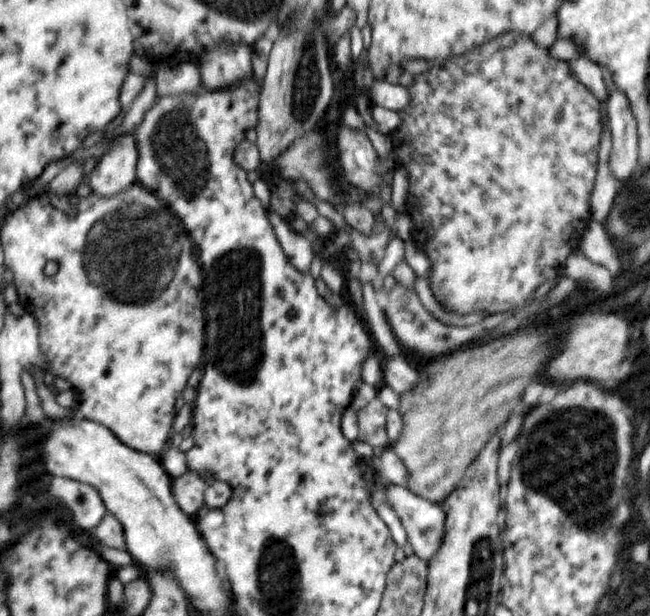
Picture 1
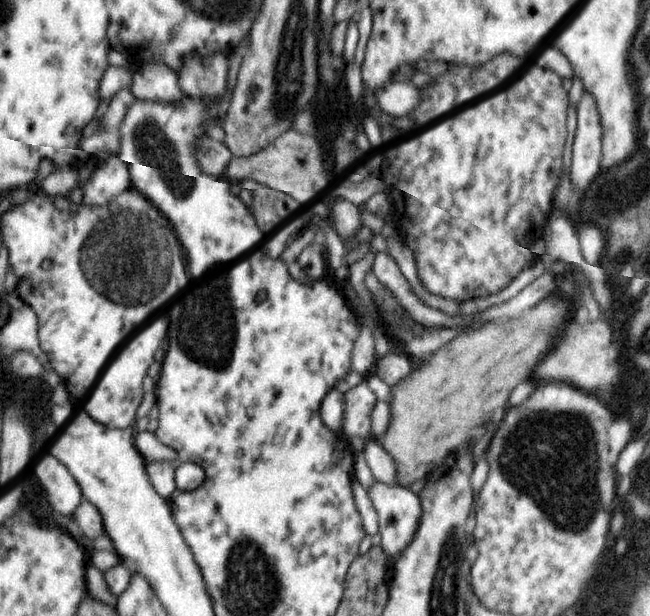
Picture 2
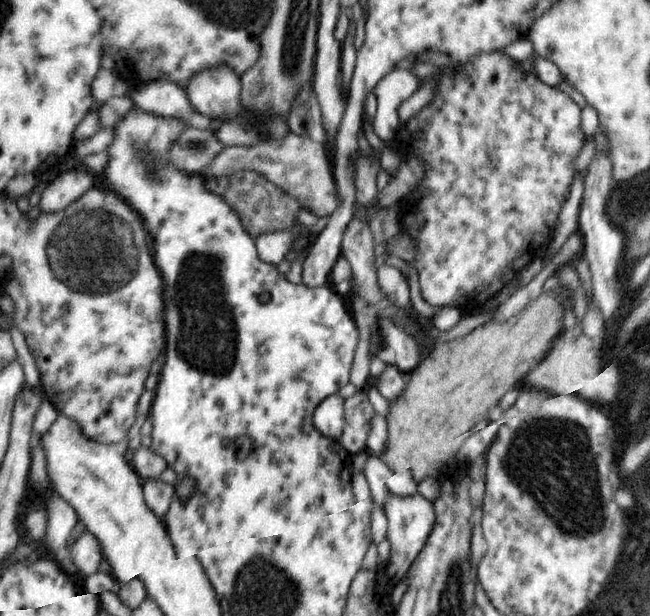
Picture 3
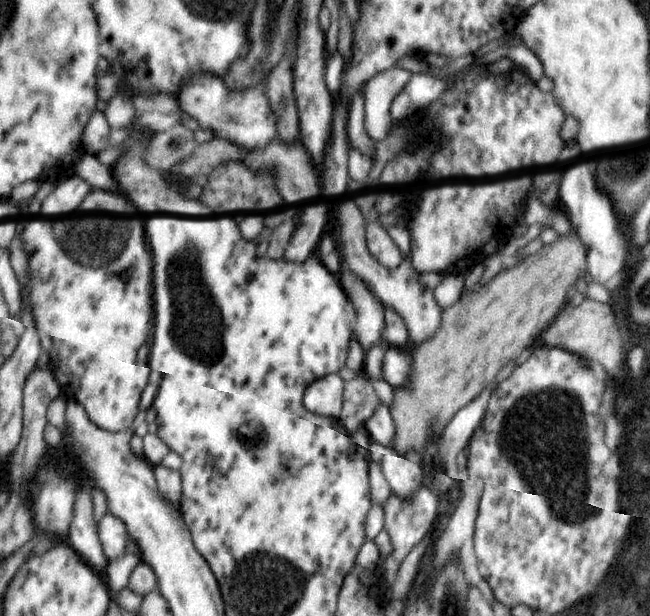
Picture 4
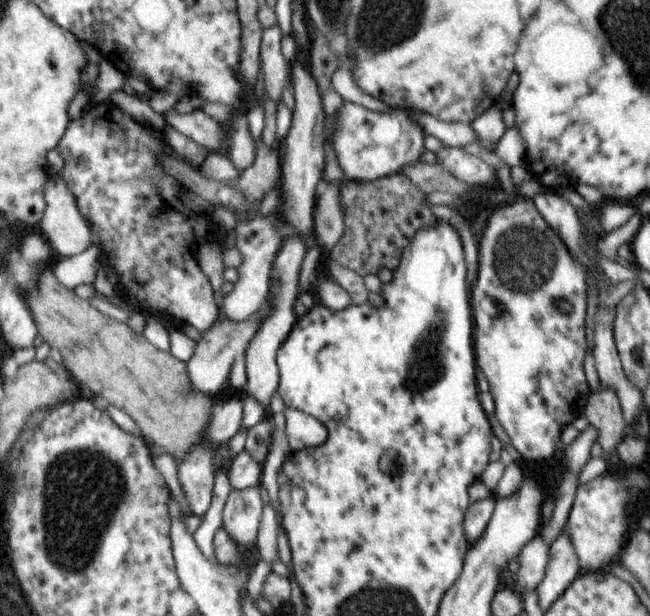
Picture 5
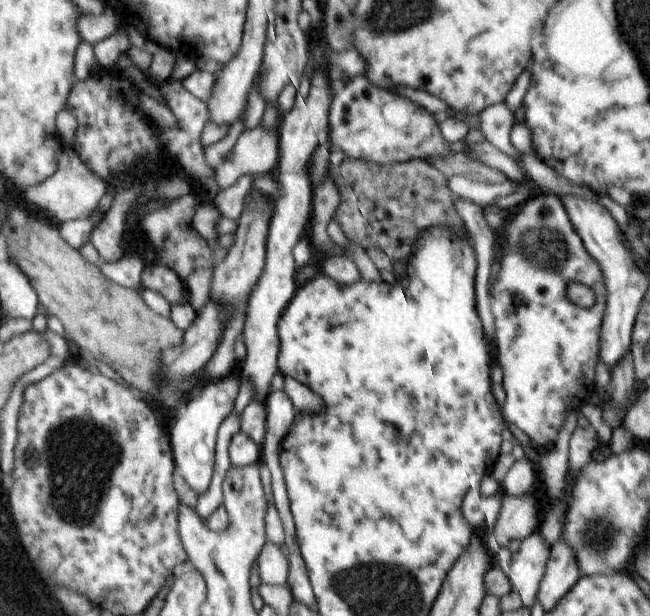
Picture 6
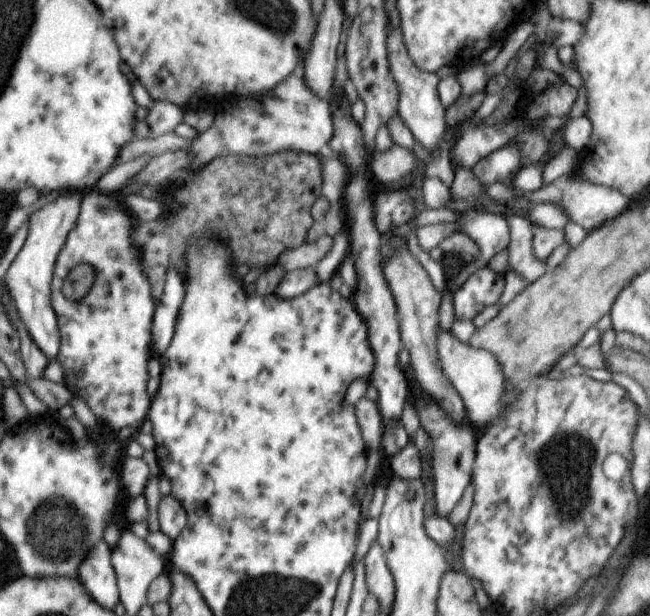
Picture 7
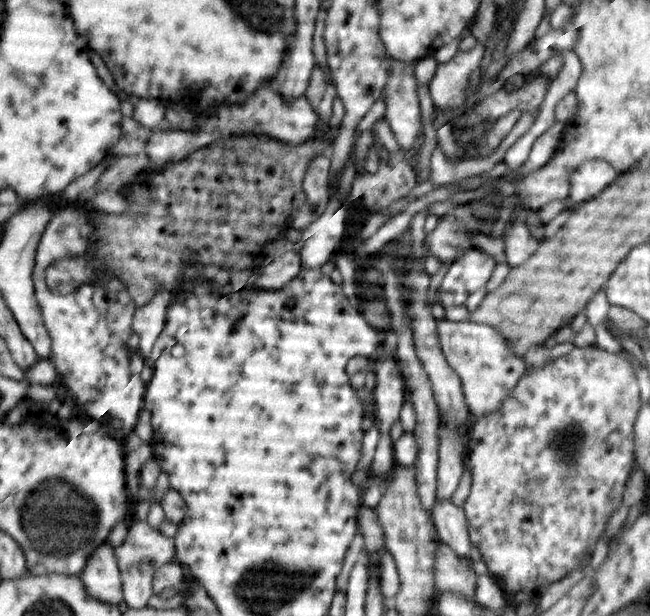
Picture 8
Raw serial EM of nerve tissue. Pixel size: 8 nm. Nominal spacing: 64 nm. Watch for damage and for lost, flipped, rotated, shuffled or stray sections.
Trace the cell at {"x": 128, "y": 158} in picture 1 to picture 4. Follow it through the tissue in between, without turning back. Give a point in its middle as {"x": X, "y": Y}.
{"x": 72, "y": 194}

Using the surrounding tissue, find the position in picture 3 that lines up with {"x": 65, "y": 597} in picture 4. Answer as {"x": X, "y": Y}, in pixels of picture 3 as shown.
{"x": 59, "y": 609}

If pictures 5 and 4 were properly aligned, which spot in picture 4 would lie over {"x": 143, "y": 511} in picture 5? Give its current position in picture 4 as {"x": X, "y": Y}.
{"x": 489, "y": 463}

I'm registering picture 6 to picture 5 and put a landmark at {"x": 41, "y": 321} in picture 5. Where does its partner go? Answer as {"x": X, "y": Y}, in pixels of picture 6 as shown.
{"x": 44, "y": 286}

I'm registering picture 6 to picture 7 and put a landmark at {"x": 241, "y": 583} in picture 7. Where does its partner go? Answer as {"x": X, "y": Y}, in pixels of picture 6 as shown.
{"x": 405, "y": 576}

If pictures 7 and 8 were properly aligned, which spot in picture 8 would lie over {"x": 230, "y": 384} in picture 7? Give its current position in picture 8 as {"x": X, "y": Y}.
{"x": 225, "y": 369}

